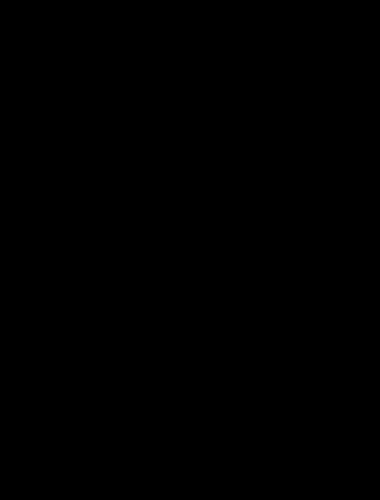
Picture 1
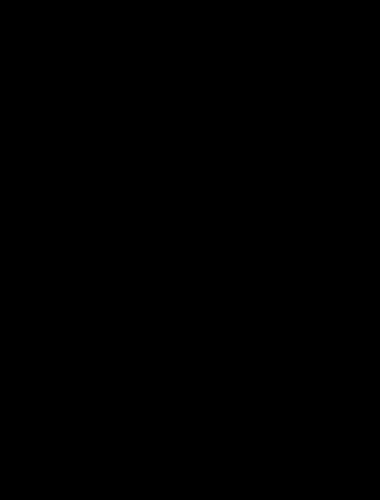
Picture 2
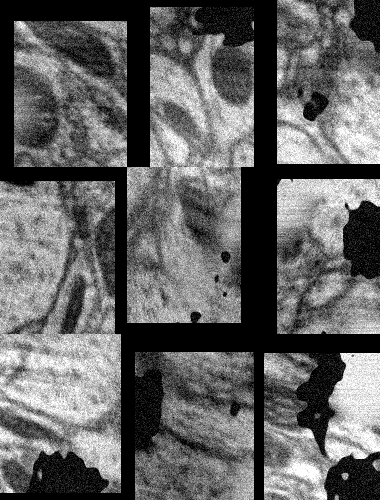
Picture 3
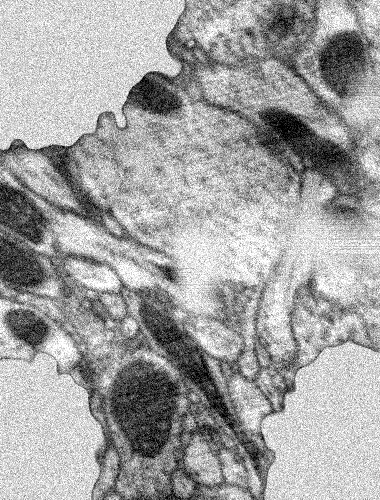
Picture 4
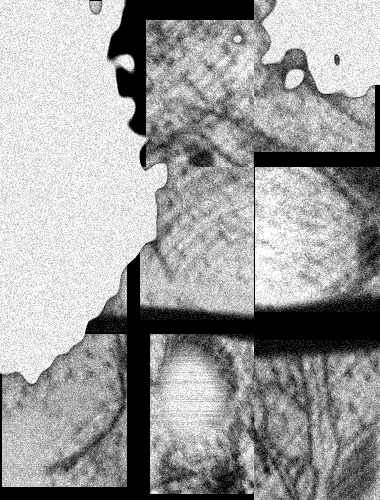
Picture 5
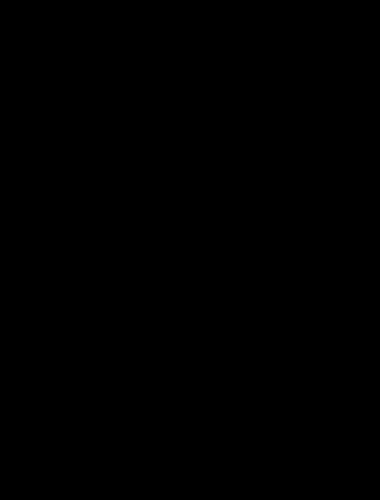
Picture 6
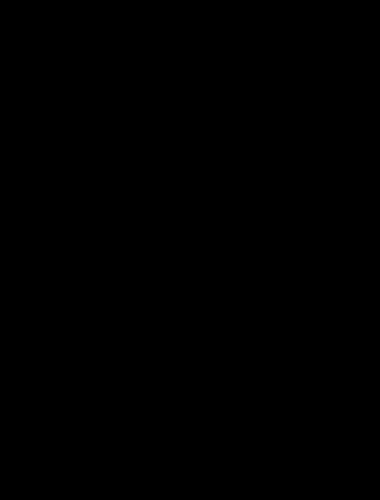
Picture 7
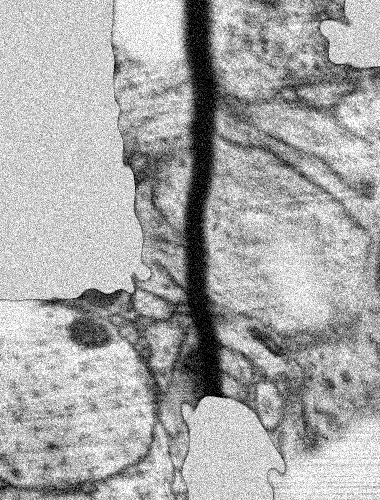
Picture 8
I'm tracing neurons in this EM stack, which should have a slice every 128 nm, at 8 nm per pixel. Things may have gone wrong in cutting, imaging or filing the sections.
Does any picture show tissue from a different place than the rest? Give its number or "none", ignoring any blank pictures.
none

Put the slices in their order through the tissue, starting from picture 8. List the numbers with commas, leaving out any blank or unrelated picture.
8, 5, 4, 3

